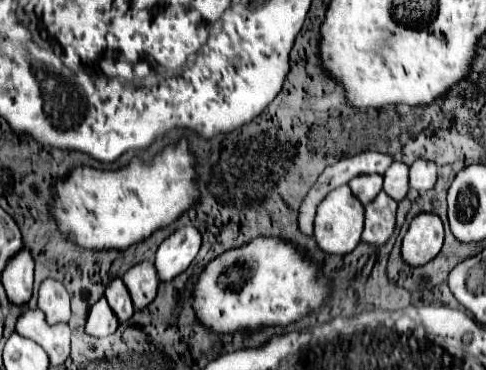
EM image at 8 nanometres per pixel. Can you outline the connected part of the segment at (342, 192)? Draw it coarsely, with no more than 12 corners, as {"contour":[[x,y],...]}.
{"contour":[[349,185],[319,205],[313,237],[327,253],[353,251],[363,205]]}

